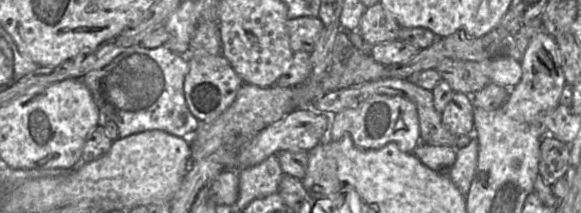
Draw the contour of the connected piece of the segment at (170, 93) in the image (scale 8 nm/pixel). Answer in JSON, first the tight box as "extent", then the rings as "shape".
{"extent":[81,45,200,138],"shape":[[[135,45],[102,69],[81,78],[90,91],[100,114],[115,122],[120,138],[150,130],[161,130],[183,138],[196,132],[200,122],[189,111],[184,96],[184,79],[189,71],[186,55],[179,55],[167,46],[148,49]]]}

